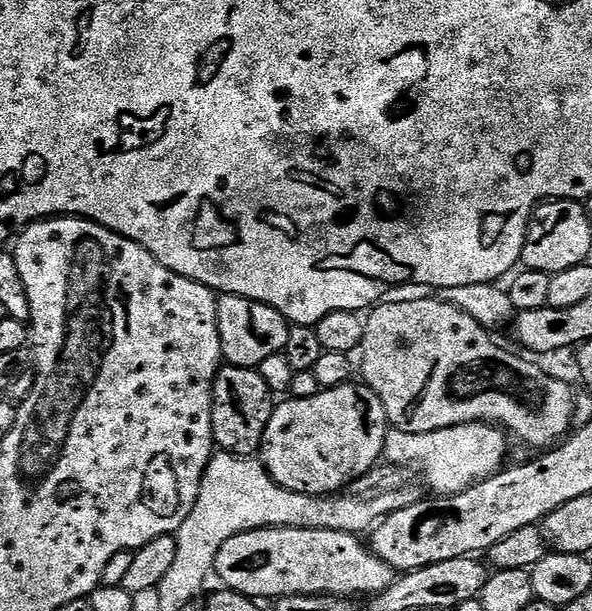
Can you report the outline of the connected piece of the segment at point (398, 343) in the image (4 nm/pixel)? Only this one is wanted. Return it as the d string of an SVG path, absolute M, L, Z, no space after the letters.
M441 298L386 303L379 303L366 321L360 374L362 370L361 379L366 387L384 402L386 419L393 427L402 432L431 432L468 422L489 422L501 426L507 433L515 432L526 444L546 444L542 446L561 441L575 427L573 386L558 376L542 376L540 365L494 344L486 333L489 331L470 311L460 310Z

